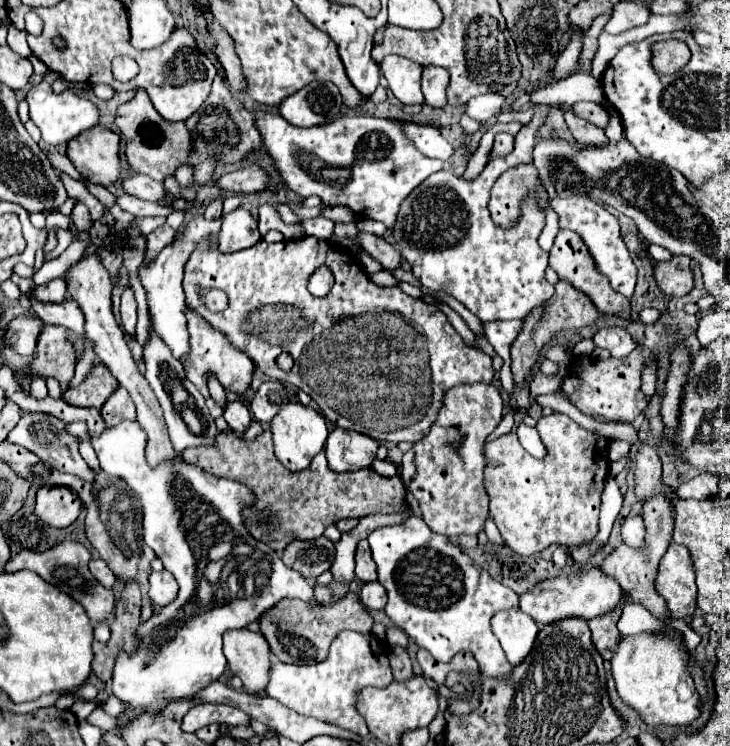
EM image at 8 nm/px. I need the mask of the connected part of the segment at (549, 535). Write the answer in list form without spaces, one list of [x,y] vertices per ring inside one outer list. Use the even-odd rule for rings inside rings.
[[[564,414],[542,416],[538,420],[538,434],[548,448],[544,460],[532,458],[522,446],[516,434],[504,434],[494,442],[484,444],[486,468],[484,468],[484,488],[490,498],[490,516],[494,518],[504,542],[520,556],[532,556],[548,548],[550,544],[576,546],[586,540],[592,540],[598,532],[598,506],[600,494],[604,490],[604,480],[608,474],[608,456],[606,438],[586,432],[580,424],[570,420]]]

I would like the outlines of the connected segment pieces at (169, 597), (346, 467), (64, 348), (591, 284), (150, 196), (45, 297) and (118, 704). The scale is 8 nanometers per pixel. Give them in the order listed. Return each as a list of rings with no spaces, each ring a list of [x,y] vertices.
[[[168,570],[162,572],[152,572],[150,574],[150,588],[148,588],[148,596],[152,598],[152,602],[160,608],[168,606],[176,596],[178,596],[178,582],[174,580],[174,576]]]
[[[334,428],[326,440],[328,464],[334,472],[350,472],[368,468],[376,458],[378,442],[366,434]]]
[[[44,326],[38,336],[36,356],[32,360],[32,366],[28,366],[26,376],[44,380],[54,378],[62,388],[66,388],[74,376],[76,360],[78,358],[74,354],[74,346],[66,340],[64,328]]]
[[[560,230],[554,246],[552,246],[549,253],[549,266],[553,268],[558,274],[560,279],[567,281],[578,290],[583,290],[590,298],[596,298],[596,306],[600,312],[606,314],[624,314],[624,320],[630,320],[630,300],[624,298],[622,294],[614,292],[608,286],[606,278],[600,278],[600,274],[596,274],[596,266],[592,266],[592,258],[588,258],[588,250],[584,246],[584,242],[580,242],[576,232],[570,230]]]
[[[142,174],[130,176],[128,180],[124,180],[122,186],[128,194],[132,194],[136,198],[142,198],[142,200],[152,200],[152,202],[160,202],[168,194],[162,182],[154,182],[152,178],[142,176]]]
[[[58,278],[58,280],[52,280],[52,282],[44,284],[44,286],[38,286],[34,290],[34,298],[38,302],[44,302],[44,304],[60,304],[60,302],[64,302],[64,298],[66,298],[64,280]]]
[[[111,695],[103,704],[103,710],[114,717],[122,713],[127,707],[126,703],[120,701],[114,695]]]

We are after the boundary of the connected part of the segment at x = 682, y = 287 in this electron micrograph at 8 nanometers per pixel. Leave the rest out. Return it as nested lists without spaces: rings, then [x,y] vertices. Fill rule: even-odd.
[[[672,256],[668,262],[654,264],[654,280],[668,296],[684,296],[692,290],[692,270],[688,256]]]

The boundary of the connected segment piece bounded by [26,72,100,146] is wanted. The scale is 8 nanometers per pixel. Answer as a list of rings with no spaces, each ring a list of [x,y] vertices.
[[[52,72],[40,84],[32,86],[28,96],[26,96],[26,100],[30,104],[30,120],[40,128],[42,140],[48,146],[66,146],[72,138],[94,128],[100,120],[100,110],[94,102],[90,102],[86,98],[79,98],[72,90],[65,90],[60,94],[52,92],[51,84],[59,77],[58,75]]]

